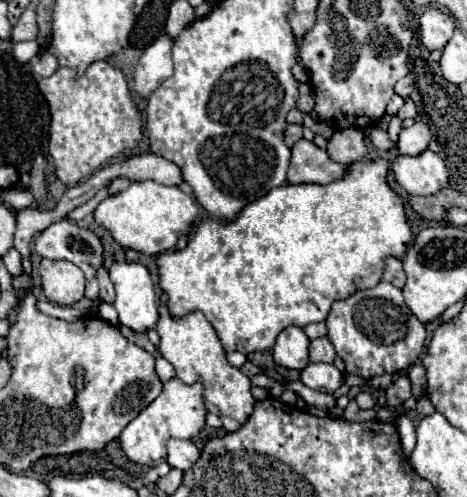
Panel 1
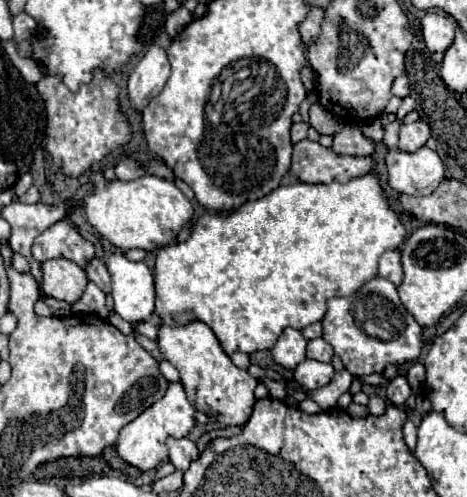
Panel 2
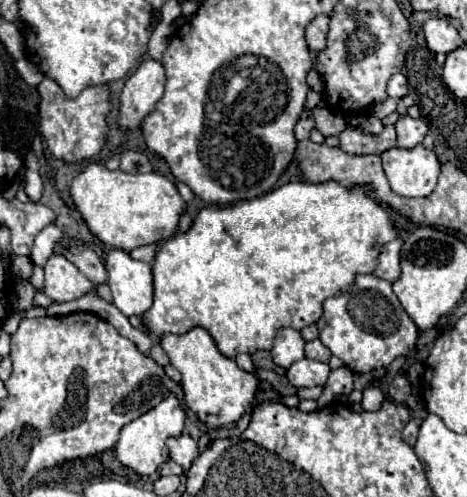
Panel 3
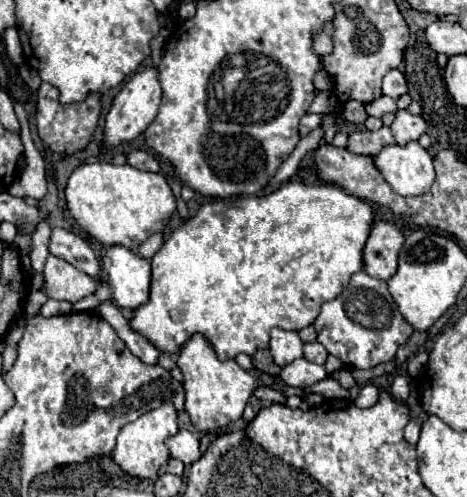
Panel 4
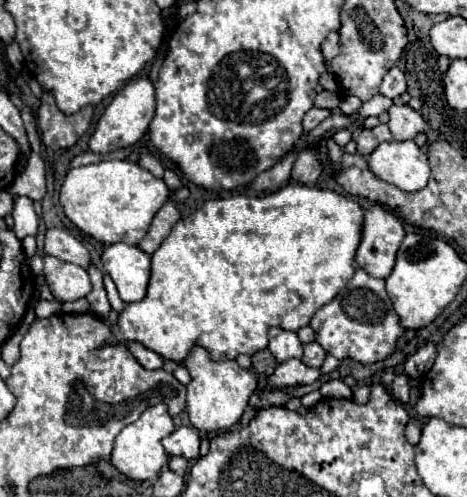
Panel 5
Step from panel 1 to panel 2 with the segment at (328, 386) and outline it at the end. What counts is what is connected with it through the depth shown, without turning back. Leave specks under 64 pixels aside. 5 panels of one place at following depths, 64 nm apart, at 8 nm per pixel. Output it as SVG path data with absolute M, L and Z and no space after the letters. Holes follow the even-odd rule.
M304 360L294 370L294 380L300 382L308 390L322 388L322 386L330 384L332 378L334 378L332 364L324 364L324 362L318 362L318 360Z

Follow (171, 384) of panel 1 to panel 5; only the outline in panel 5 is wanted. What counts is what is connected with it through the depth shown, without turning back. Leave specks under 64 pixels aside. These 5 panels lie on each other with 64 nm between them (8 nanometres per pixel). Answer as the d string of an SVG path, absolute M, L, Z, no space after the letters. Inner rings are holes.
M158 404L148 408L136 422L128 424L114 442L114 450L110 456L110 462L128 478L132 480L152 480L158 478L158 472L162 470L162 466L168 464L168 454L162 446L162 438L172 434L176 430L172 416L168 412L166 404Z

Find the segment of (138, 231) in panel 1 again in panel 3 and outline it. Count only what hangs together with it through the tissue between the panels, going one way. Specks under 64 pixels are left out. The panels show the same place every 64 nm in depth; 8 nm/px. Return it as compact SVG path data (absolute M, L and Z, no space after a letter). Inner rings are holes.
M88 164L72 182L72 198L78 212L88 224L90 232L104 244L130 252L138 246L156 244L176 234L178 220L186 212L176 186L162 174L126 174L120 170L110 172L102 164Z

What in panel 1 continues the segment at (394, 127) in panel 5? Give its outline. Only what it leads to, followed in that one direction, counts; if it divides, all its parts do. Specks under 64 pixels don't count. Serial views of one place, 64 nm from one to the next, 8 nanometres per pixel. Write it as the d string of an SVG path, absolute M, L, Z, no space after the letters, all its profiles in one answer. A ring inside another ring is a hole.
M416 122L410 128L402 128L400 140L398 140L398 152L406 156L418 156L420 152L428 148L430 140L432 140L432 134L430 134L428 124Z

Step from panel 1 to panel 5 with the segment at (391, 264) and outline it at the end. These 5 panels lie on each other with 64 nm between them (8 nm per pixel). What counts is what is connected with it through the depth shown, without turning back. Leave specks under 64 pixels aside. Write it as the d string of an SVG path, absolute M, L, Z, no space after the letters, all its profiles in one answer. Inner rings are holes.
M370 206L364 212L364 232L356 264L374 278L388 278L402 240L404 228L400 220L380 206Z

